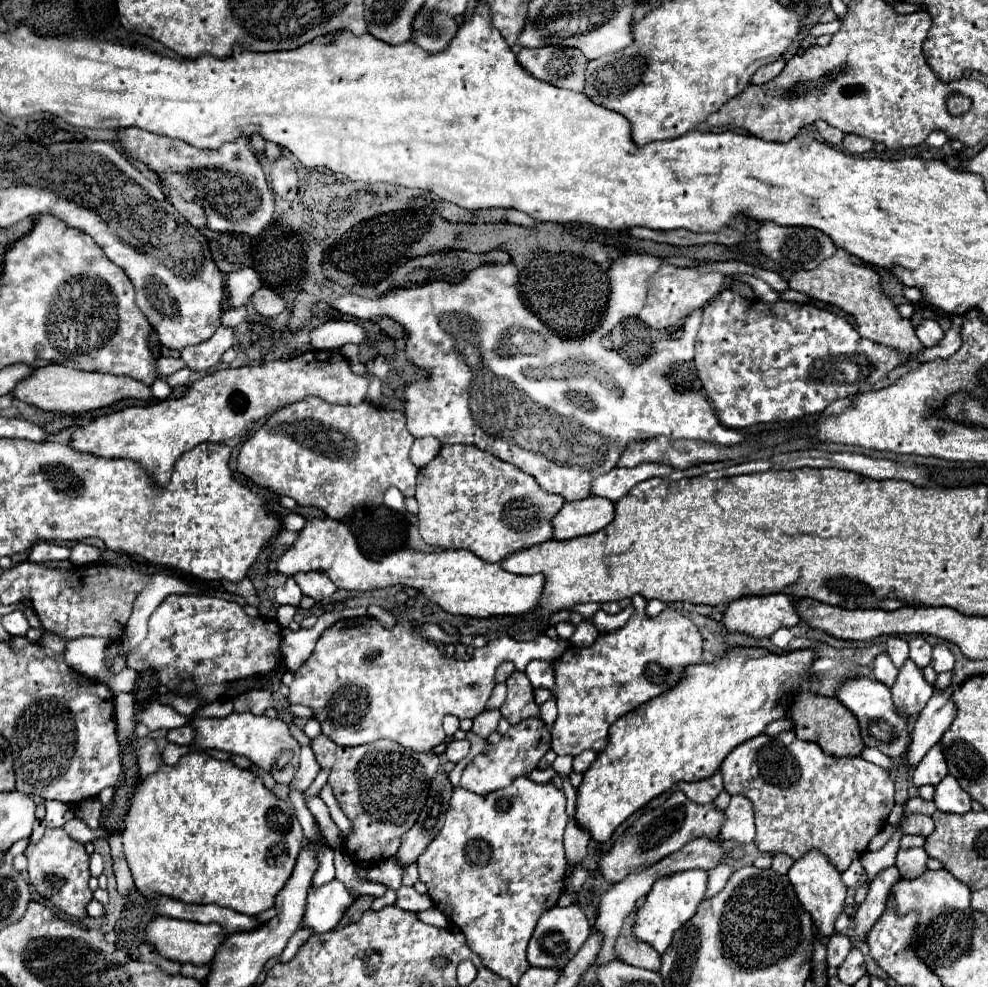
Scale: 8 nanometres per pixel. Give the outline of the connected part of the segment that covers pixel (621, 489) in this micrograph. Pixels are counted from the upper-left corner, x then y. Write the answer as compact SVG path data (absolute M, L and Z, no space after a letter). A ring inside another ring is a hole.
M639 464L635 468L613 468L611 472L597 476L591 484L591 494L593 496L601 496L607 498L611 502L617 502L619 498L623 498L635 484L659 476L659 478L667 478L673 474L671 466L665 464Z

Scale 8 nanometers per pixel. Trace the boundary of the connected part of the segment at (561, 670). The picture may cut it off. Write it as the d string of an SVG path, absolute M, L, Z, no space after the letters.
M665 608L659 616L651 618L645 612L635 614L629 618L629 622L613 632L603 632L597 636L597 640L587 648L571 646L559 660L553 662L555 678L557 678L557 706L559 716L553 724L553 744L551 748L557 754L569 754L577 756L583 750L595 750L601 752L607 742L609 726L629 714L631 710L639 708L641 704L653 700L655 696L667 692L673 688L681 678L683 670L691 664L703 662L703 638L699 628L681 612Z

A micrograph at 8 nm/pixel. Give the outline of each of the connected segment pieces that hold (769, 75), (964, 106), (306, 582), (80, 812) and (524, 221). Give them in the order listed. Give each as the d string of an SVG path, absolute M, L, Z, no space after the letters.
M779 58L779 60L775 60L773 64L767 64L767 66L759 68L759 70L753 74L751 82L753 82L753 84L765 84L765 82L773 80L777 74L781 74L783 66L785 66L785 60L783 60L783 58Z
M951 96L951 98L949 98L949 112L951 112L951 114L967 112L969 106L971 106L969 98L963 98L963 96Z
M321 572L295 574L293 578L295 578L295 580L297 580L297 584L301 586L303 594L305 594L305 596L315 598L317 602L319 602L319 600L323 600L323 598L329 598L329 596L337 590L337 586L335 586L335 584L333 584L325 574L321 574Z
M91 798L91 800L85 800L83 804L79 804L79 806L75 808L75 816L81 818L91 830L95 830L95 828L99 828L101 810L103 810L101 802L99 802L97 798Z
M507 210L507 212L505 212L505 216L507 216L507 220L509 220L509 222L521 224L521 226L533 226L533 224L537 224L529 214L519 212L519 210Z

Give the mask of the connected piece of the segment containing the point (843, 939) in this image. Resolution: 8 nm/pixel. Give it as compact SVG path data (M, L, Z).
M833 934L829 938L829 944L827 944L827 964L839 968L843 964L843 960L847 958L851 948L853 948L853 944L851 944L851 940L847 936Z

